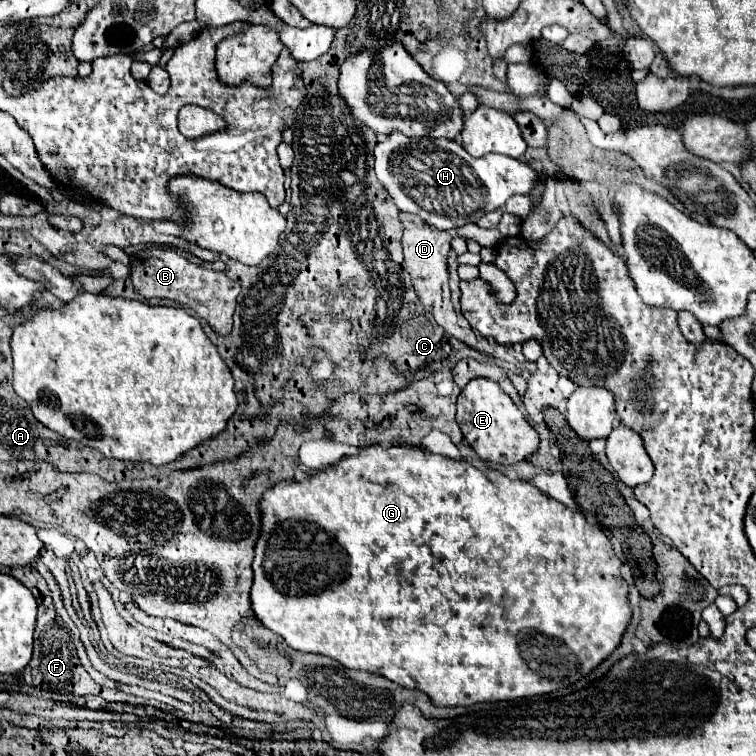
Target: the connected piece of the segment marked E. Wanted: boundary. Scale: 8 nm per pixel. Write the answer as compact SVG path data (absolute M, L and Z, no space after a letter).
M474 378L460 392L456 420L464 432L468 446L472 446L474 452L488 462L496 464L522 462L530 454L534 454L540 444L536 430L526 422L524 414L518 410L512 398L508 398L508 394L504 394L504 390L500 390L500 386L496 386L496 382L488 378Z

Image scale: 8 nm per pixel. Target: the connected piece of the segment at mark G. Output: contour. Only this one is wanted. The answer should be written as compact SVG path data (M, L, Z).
M370 446L340 464L320 470L302 482L280 482L272 486L260 502L262 536L254 556L252 608L258 620L280 634L286 644L300 652L324 654L352 670L380 674L404 688L420 690L430 696L434 706L472 706L476 702L518 700L550 694L588 676L618 646L632 620L628 604L628 584L620 574L622 560L614 554L608 536L600 526L590 524L580 510L572 510L536 490L530 482L510 480L490 470L482 472L466 460L450 460L422 448Z

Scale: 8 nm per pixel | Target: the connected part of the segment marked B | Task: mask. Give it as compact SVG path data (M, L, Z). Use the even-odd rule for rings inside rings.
M146 248L132 256L132 274L130 280L134 288L144 298L172 298L182 306L188 306L198 316L208 320L208 324L220 334L228 336L232 332L232 314L236 308L236 298L240 294L240 284L228 278L224 272L208 270L196 266L176 254L174 250L164 248Z

